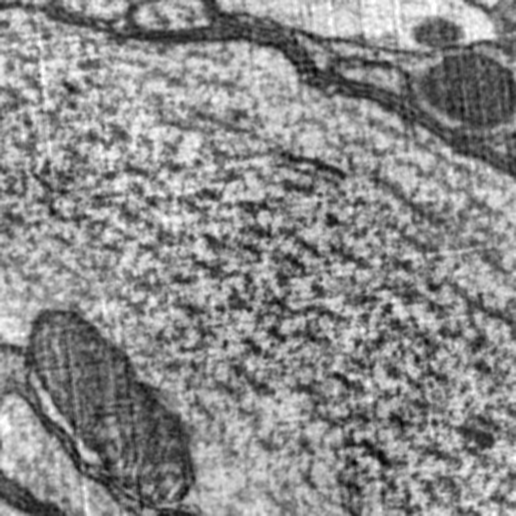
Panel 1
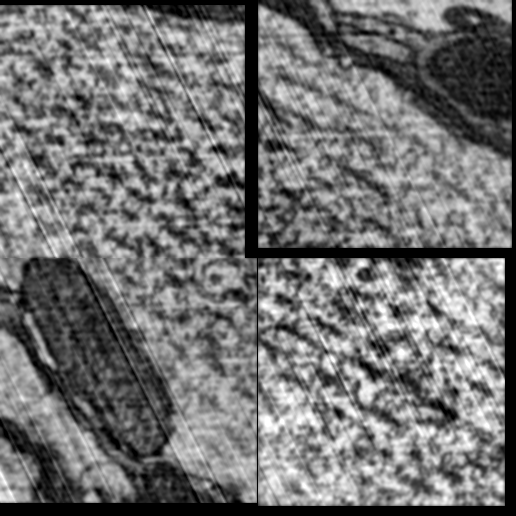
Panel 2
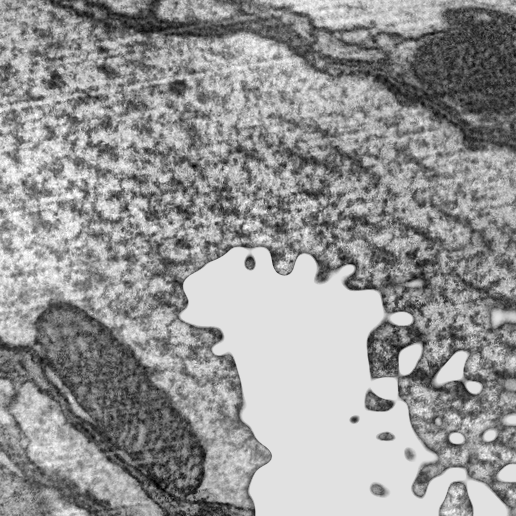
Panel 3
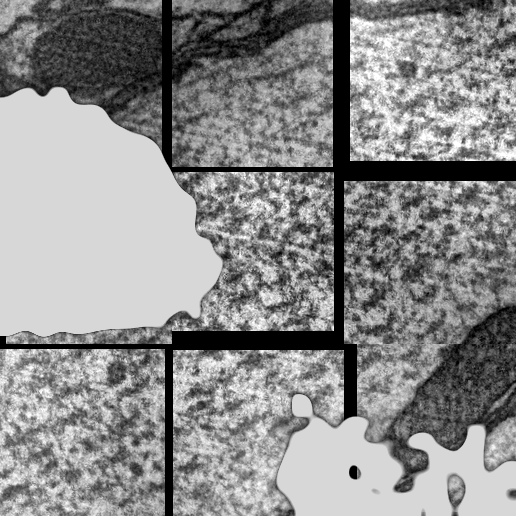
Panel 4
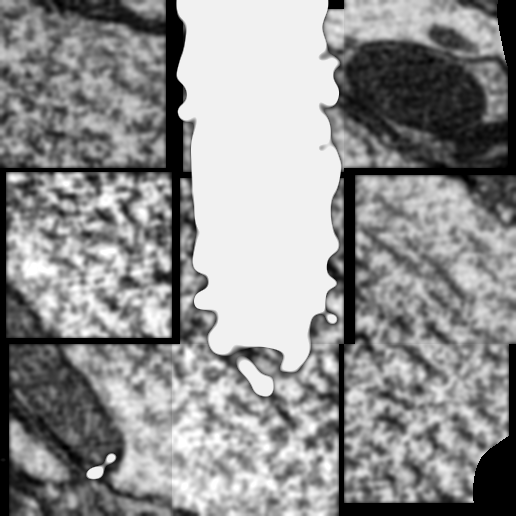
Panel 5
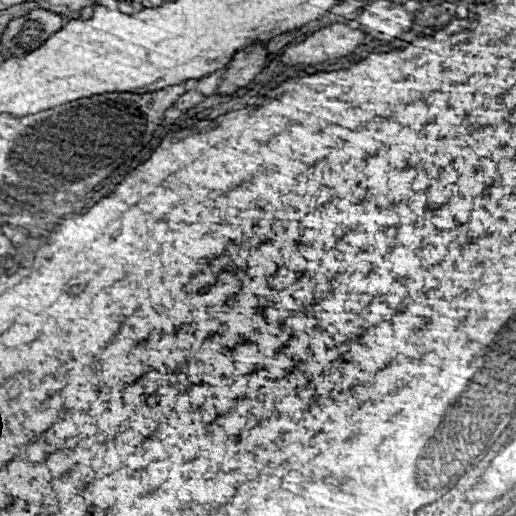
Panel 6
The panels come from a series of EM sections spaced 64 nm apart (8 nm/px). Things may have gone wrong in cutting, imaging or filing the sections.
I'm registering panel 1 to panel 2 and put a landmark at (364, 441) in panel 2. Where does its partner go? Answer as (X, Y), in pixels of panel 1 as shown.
(386, 465)

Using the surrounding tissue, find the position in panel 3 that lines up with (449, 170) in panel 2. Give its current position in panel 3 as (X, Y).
(454, 169)

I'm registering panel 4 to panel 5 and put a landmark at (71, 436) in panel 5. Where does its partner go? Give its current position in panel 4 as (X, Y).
(446, 433)

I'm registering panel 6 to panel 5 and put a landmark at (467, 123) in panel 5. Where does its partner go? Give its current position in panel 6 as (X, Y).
(27, 177)

